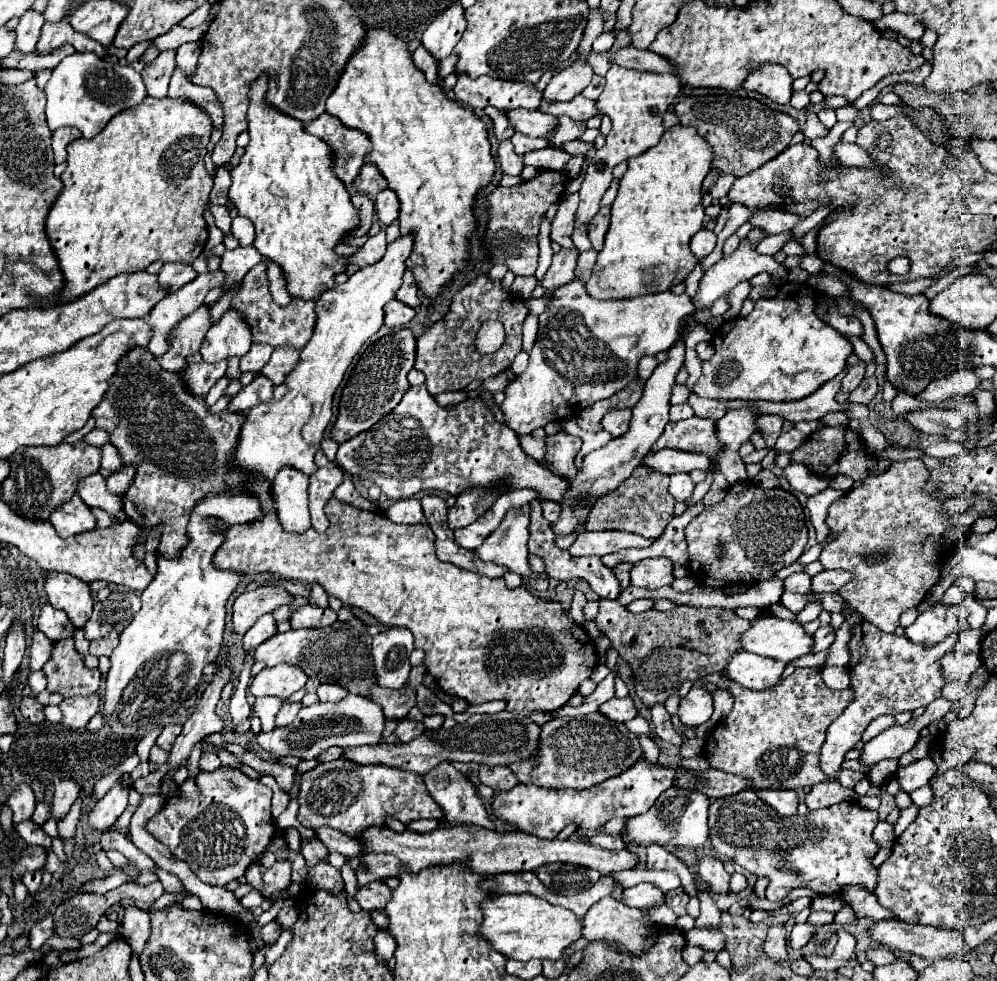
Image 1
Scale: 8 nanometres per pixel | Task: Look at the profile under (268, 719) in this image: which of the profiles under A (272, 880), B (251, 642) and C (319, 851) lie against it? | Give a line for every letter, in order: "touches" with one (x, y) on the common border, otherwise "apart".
A: apart
B: apart
C: apart

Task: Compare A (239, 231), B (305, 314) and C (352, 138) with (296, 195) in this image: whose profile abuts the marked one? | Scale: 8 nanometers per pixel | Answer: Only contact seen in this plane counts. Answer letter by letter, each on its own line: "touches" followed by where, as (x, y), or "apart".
A: touches (253, 226)
B: touches (303, 299)
C: touches (330, 150)

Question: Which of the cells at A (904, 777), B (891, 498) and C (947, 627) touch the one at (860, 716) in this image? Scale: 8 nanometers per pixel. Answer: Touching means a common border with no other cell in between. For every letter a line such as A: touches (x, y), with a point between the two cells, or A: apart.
A: apart
B: touches (871, 623)
C: touches (928, 646)

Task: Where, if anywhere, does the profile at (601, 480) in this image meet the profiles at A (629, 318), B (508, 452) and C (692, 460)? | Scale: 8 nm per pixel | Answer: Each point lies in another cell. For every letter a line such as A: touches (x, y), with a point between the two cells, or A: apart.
A: touches (674, 345)
B: touches (564, 490)
C: touches (643, 457)

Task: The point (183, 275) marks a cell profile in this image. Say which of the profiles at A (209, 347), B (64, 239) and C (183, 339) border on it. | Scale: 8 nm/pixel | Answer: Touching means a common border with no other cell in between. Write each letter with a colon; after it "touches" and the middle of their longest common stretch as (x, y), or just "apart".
A: apart
B: touches (176, 261)
C: apart

